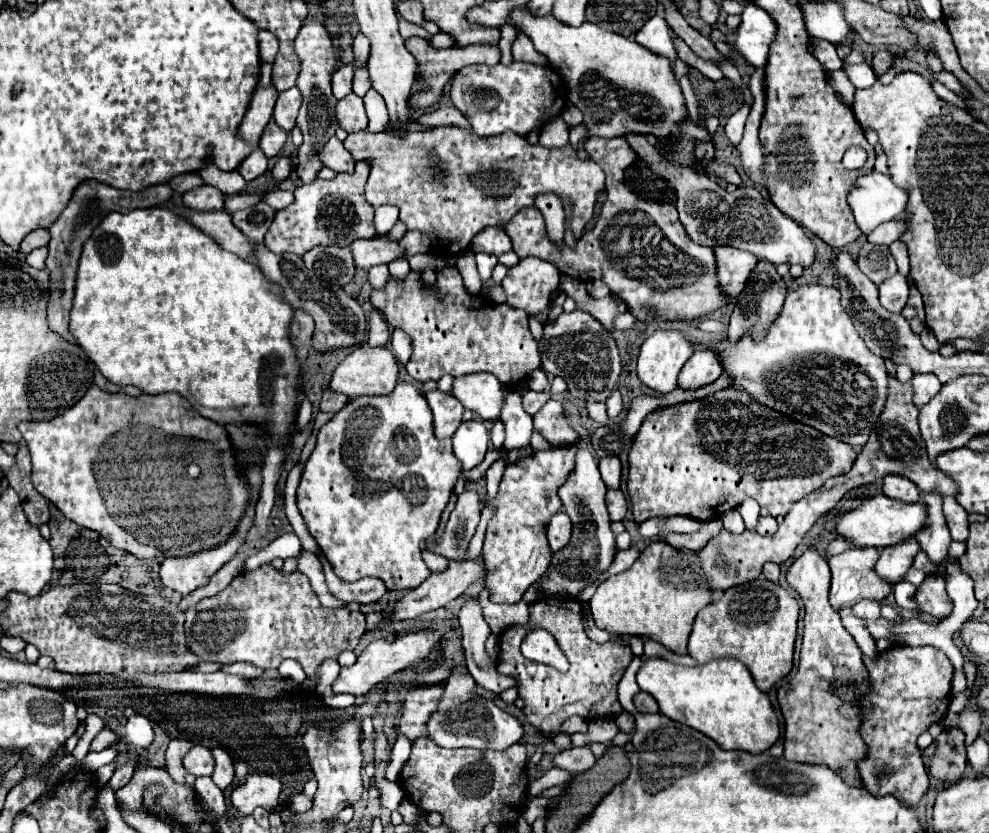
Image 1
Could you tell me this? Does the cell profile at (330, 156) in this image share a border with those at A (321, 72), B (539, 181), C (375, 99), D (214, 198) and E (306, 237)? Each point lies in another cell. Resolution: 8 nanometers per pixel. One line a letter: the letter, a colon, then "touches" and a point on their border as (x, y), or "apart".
A: touches (321, 147)
B: touches (348, 151)
C: apart
D: apart
E: touches (348, 172)

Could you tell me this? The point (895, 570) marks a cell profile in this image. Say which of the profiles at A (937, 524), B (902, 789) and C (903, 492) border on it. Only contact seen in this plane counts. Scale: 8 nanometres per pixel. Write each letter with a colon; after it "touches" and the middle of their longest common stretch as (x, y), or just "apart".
A: touches (918, 543)
B: apart
C: apart

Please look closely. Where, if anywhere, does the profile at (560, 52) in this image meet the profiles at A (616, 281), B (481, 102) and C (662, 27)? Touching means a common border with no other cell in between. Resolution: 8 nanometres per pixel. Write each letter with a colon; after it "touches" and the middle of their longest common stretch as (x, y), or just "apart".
A: touches (605, 137)
B: touches (561, 80)
C: touches (651, 51)

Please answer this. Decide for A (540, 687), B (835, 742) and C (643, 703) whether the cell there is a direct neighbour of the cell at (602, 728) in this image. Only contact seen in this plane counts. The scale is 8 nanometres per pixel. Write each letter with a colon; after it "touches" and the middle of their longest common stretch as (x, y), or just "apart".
A: touches (601, 716)
B: apart
C: apart

